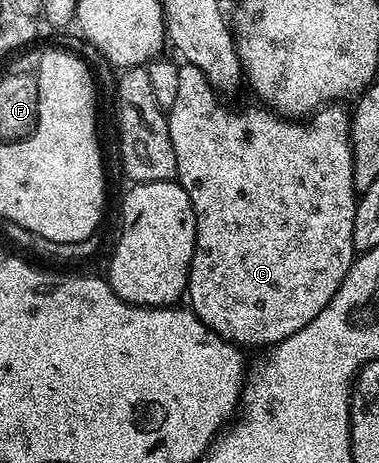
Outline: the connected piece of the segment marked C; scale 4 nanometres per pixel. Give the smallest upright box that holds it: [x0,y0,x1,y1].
[166,64,360,348]

